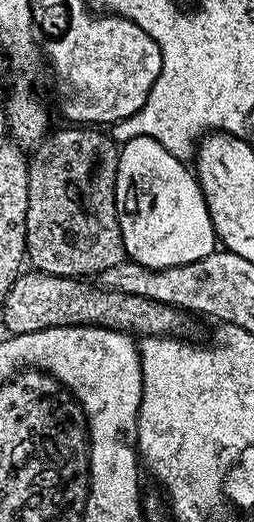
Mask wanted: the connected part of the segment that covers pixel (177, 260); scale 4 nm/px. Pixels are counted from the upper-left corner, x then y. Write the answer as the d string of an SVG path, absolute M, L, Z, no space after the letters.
M136 137L121 144L116 169L116 209L122 236L126 242L126 254L131 260L153 271L163 271L169 267L188 265L208 257L215 246L212 217L205 207L202 187L196 181L193 170L185 167L183 160L172 154L164 145L154 142L152 137Z

